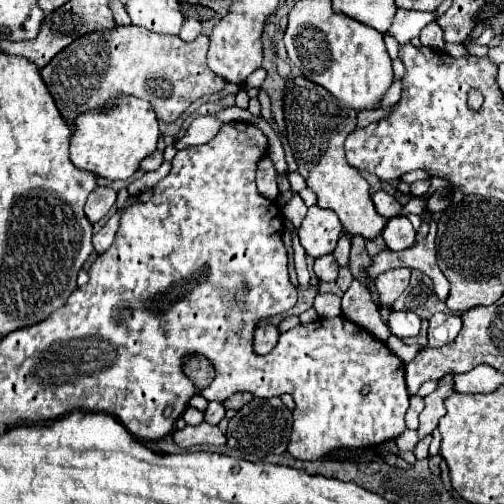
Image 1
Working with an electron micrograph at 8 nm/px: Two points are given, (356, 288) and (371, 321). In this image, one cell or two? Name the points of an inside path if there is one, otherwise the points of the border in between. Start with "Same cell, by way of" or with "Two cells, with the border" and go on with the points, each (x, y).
Same cell, by way of (365, 305)

